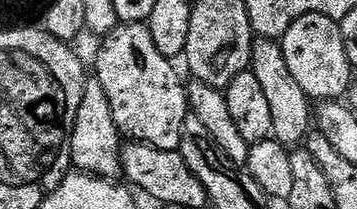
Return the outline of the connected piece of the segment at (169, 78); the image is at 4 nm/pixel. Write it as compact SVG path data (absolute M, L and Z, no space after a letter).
M122 24L106 34L103 50L95 61L94 76L101 83L113 107L113 119L120 134L132 142L152 145L163 152L178 150L183 144L183 128L189 116L187 85L174 69L172 58L157 51L146 24Z

